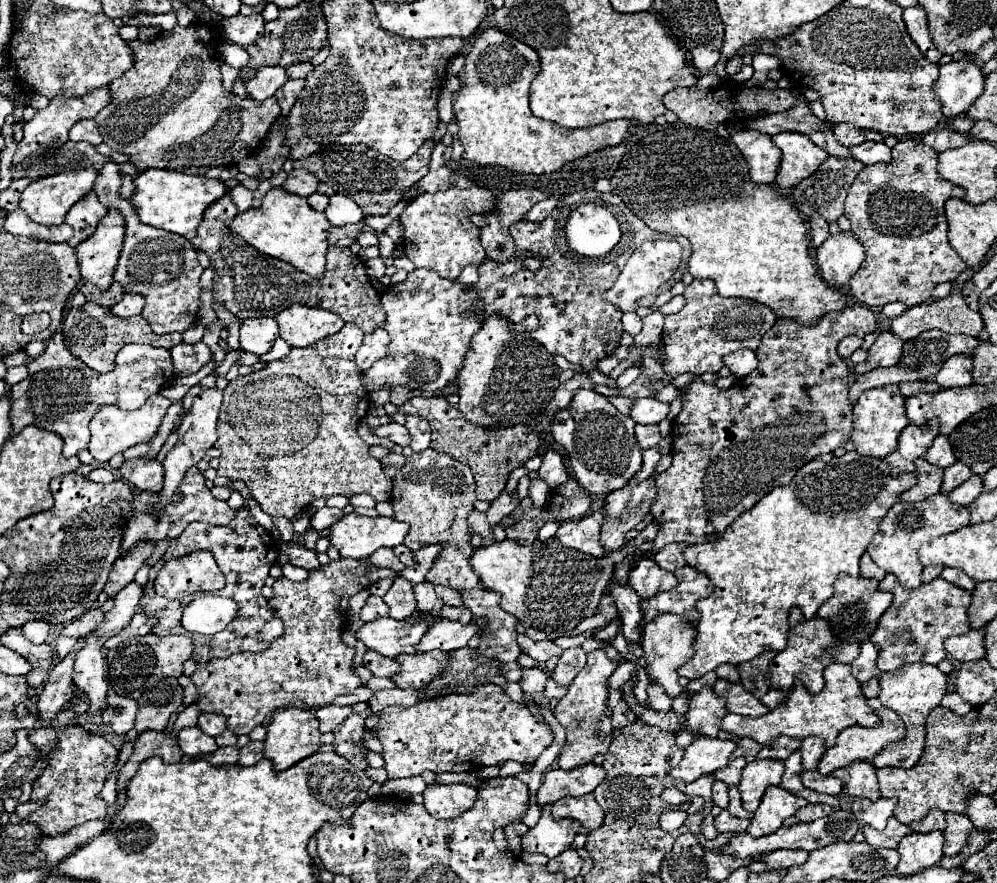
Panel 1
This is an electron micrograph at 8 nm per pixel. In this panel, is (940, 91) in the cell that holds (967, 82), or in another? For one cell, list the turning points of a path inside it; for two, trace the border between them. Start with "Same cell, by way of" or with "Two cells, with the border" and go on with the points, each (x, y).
Same cell, by way of (954, 83)

